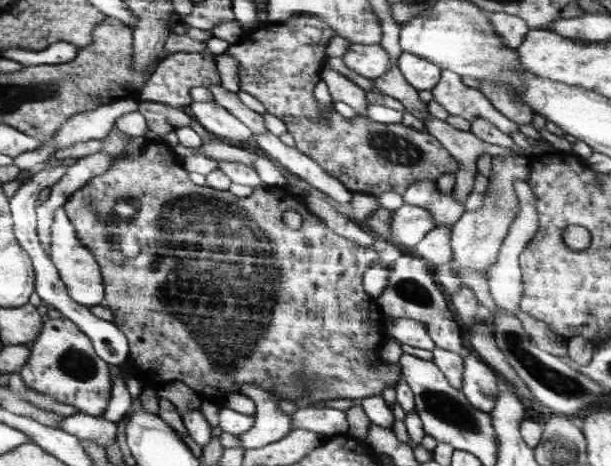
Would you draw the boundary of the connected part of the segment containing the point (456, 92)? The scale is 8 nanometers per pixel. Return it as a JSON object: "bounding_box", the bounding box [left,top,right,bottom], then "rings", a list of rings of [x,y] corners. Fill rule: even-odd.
{"bounding_box":[431,69,519,136],"rings":[[[443,69],[439,83],[431,89],[434,99],[449,114],[454,114],[467,121],[474,121],[481,117],[488,119],[498,127],[502,133],[510,136],[511,133],[519,131],[518,125],[500,113],[490,103],[482,92],[476,88],[468,87],[455,72]]]}

